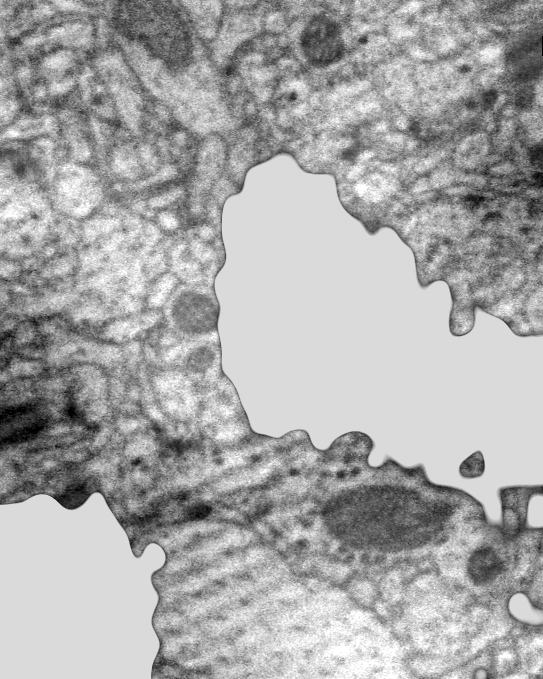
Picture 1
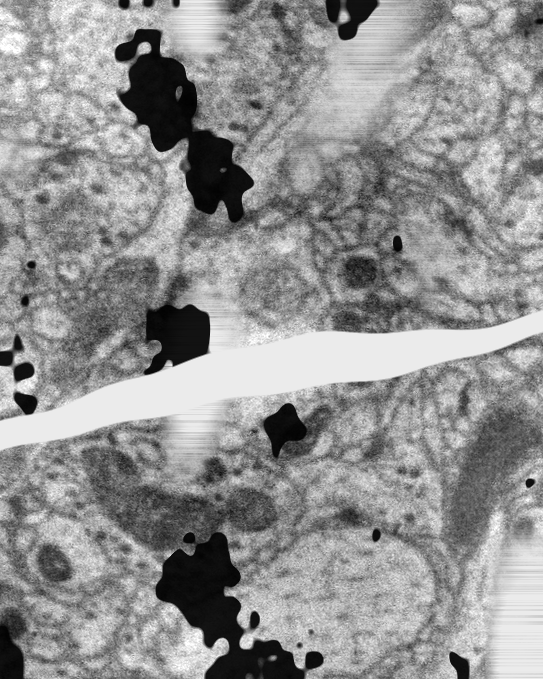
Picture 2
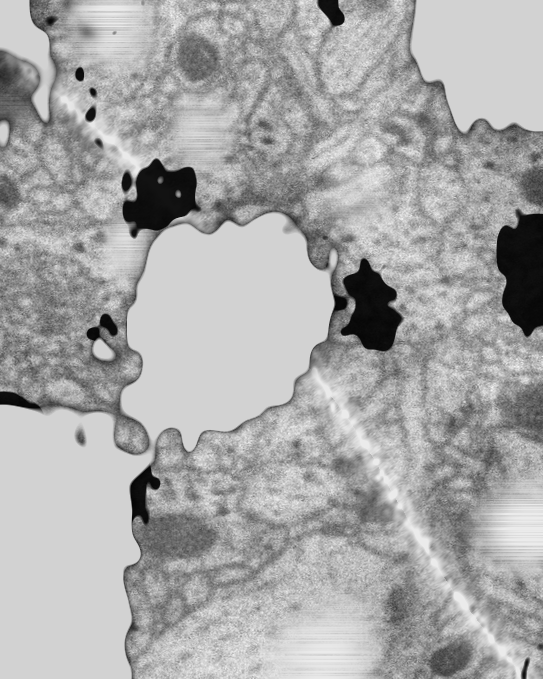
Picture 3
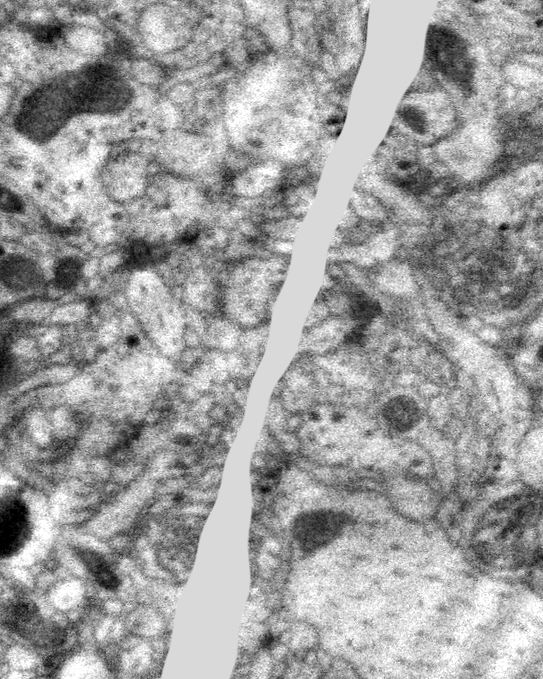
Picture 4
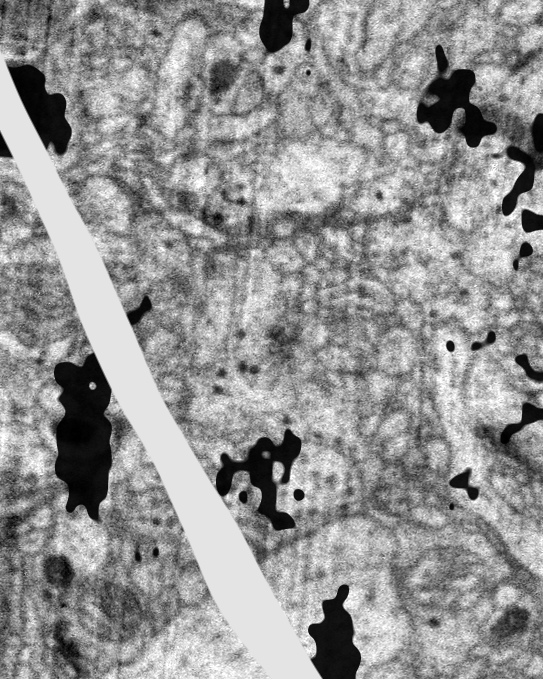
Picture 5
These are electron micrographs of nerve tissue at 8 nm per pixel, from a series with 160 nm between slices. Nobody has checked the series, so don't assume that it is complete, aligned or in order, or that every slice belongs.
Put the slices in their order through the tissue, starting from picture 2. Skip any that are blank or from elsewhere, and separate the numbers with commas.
2, 1, 3, 5, 4

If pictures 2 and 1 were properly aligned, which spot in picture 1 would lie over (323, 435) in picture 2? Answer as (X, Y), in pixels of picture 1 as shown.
(221, 429)

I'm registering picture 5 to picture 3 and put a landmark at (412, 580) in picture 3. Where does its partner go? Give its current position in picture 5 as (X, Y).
(453, 561)

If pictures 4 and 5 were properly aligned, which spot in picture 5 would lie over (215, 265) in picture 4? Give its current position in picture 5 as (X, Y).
(372, 309)

